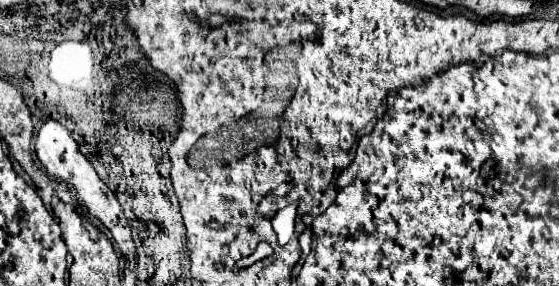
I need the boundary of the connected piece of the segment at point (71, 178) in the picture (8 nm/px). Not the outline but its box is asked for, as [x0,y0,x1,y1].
[36,119,130,251]

